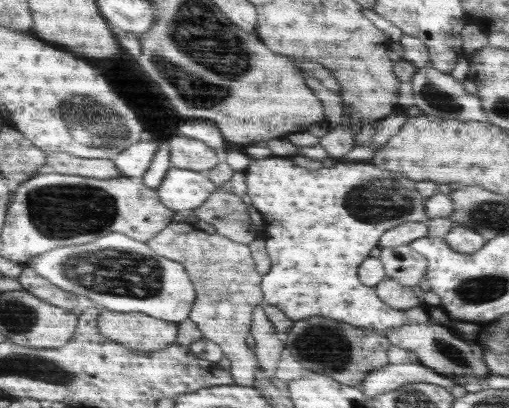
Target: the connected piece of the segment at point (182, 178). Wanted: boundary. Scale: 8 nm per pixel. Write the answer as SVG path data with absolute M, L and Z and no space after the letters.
M172 167L156 190L161 203L177 213L199 207L216 189L207 170Z

